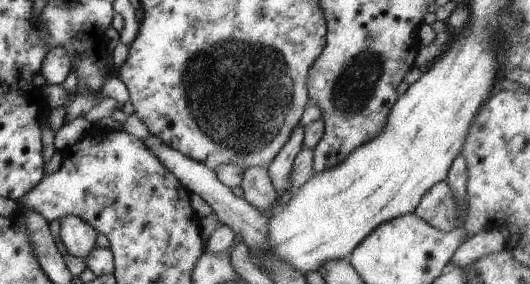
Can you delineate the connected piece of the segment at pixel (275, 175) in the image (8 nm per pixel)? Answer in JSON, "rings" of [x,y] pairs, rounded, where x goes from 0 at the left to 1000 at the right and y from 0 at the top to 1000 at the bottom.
{"rings":[[[560,433],[547,472],[547,486],[540,493],[536,518],[528,521],[528,535],[517,549],[517,563],[502,592],[509,648],[513,648],[513,662],[521,669],[525,690],[532,676],[547,669],[547,655],[543,655],[543,613],[551,606],[551,570],[555,570],[555,556],[566,535],[570,514],[572,451]]]}

